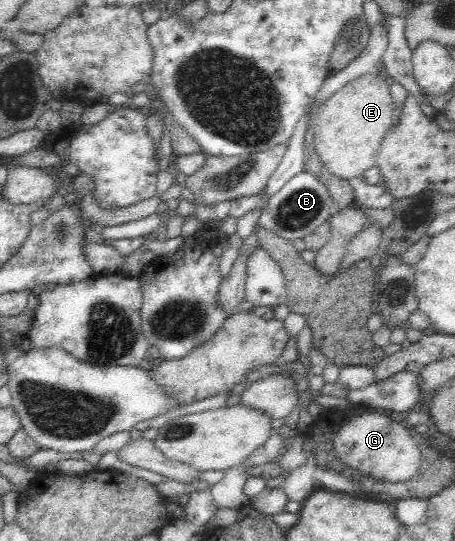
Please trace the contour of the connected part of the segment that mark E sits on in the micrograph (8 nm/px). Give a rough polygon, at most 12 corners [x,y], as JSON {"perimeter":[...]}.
{"perimeter":[[382,72],[350,81],[312,121],[333,179],[377,165],[392,127]]}

